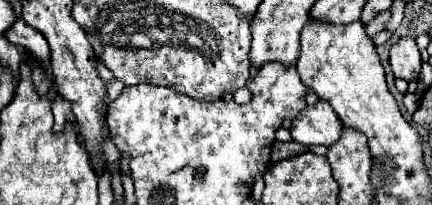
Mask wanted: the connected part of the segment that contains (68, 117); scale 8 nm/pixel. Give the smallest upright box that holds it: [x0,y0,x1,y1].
[53,96,79,134]

